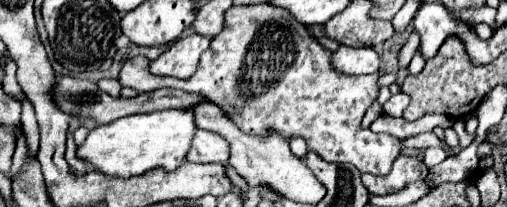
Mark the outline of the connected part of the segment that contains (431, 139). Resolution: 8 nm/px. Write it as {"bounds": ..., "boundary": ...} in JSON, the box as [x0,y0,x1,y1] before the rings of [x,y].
{"bounds":[400,134,440,148],"boundary":[[[418,134],[418,136],[408,136],[400,140],[402,146],[416,146],[416,148],[428,148],[428,146],[440,146],[440,140],[436,134]]]}

